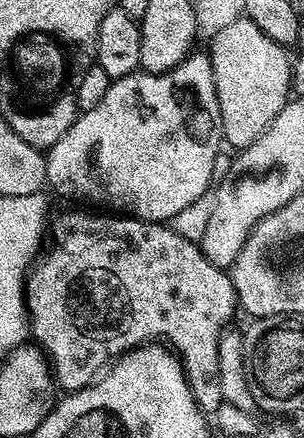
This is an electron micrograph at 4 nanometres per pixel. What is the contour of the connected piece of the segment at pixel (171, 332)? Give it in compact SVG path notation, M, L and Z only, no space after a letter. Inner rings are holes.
M63 212L49 224L49 247L40 251L36 261L31 265L25 281L25 299L27 301L27 319L29 321L29 336L43 351L47 363L51 365L51 375L58 387L64 393L75 392L79 388L86 388L114 361L131 351L140 348L143 344L162 342L170 346L175 355L179 357L187 374L187 382L195 400L200 406L218 405L221 397L217 387L219 375L217 374L217 342L219 334L232 323L231 315L237 312L235 287L230 275L224 269L213 266L209 258L199 249L198 243L185 238L174 227L163 222L150 220L136 220L133 216L122 214L103 214L107 216L94 216L91 212Z

